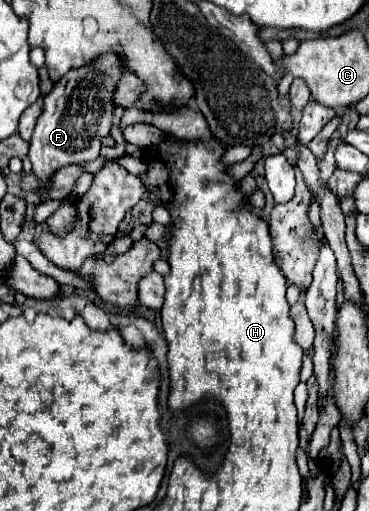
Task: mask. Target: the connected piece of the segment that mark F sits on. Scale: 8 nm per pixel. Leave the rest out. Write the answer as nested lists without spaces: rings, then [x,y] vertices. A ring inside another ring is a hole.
[[[105,53],[105,57],[97,57],[93,65],[83,65],[81,69],[71,69],[53,85],[53,89],[43,97],[43,113],[37,119],[29,159],[33,163],[33,175],[41,177],[41,203],[49,201],[49,177],[57,173],[57,169],[71,163],[87,163],[99,157],[103,147],[101,139],[111,135],[111,119],[113,119],[113,89],[117,89],[117,81],[125,65],[121,65],[121,57],[117,53]]]

